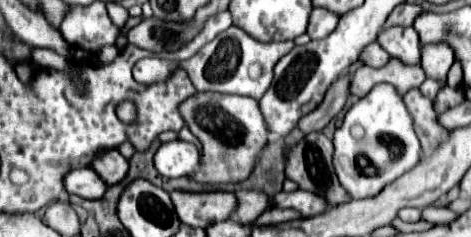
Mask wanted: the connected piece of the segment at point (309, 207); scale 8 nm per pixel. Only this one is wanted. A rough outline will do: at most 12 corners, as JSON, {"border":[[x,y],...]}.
{"border":[[305,190],[279,192],[275,208],[293,208],[303,218],[327,210],[321,196]]}

